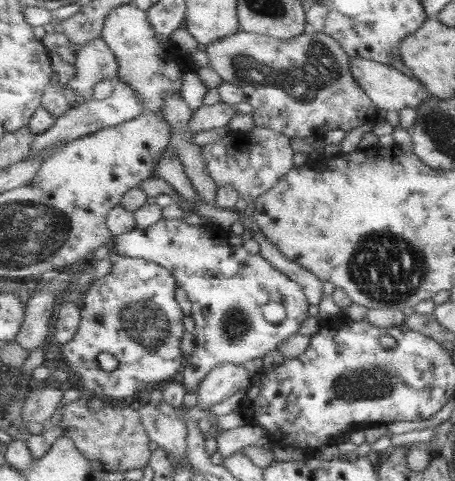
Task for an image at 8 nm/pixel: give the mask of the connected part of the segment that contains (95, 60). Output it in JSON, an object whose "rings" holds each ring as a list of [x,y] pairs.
{"rings":[[[102,37],[81,47],[77,51],[76,60],[77,77],[69,84],[81,92],[81,104],[93,100],[97,83],[107,79],[120,79],[120,62],[117,54]]]}

